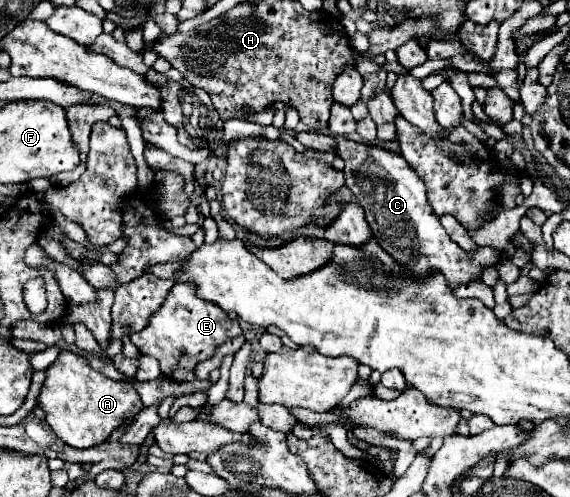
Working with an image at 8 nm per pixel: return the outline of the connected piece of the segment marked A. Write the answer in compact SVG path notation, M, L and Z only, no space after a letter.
M64 350L46 372L46 382L38 396L40 408L46 412L46 422L52 432L72 448L84 450L106 442L116 428L126 424L144 408L132 384L116 382L94 372L84 358L70 350Z

